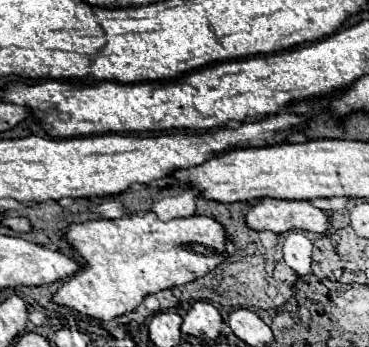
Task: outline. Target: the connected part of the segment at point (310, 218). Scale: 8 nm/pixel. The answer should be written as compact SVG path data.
M262 199L246 211L246 225L254 231L284 233L290 229L306 229L324 233L328 229L328 215L312 207L308 201Z

